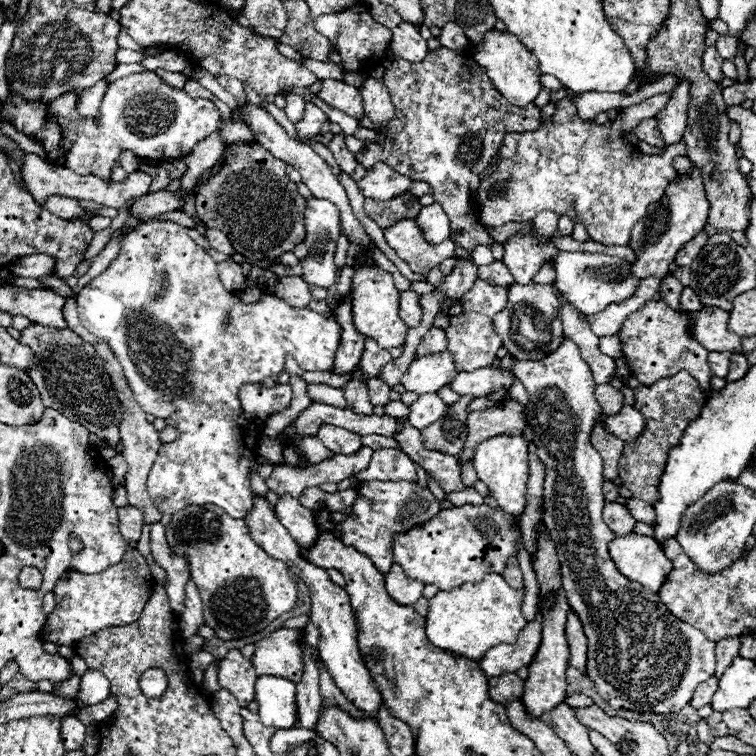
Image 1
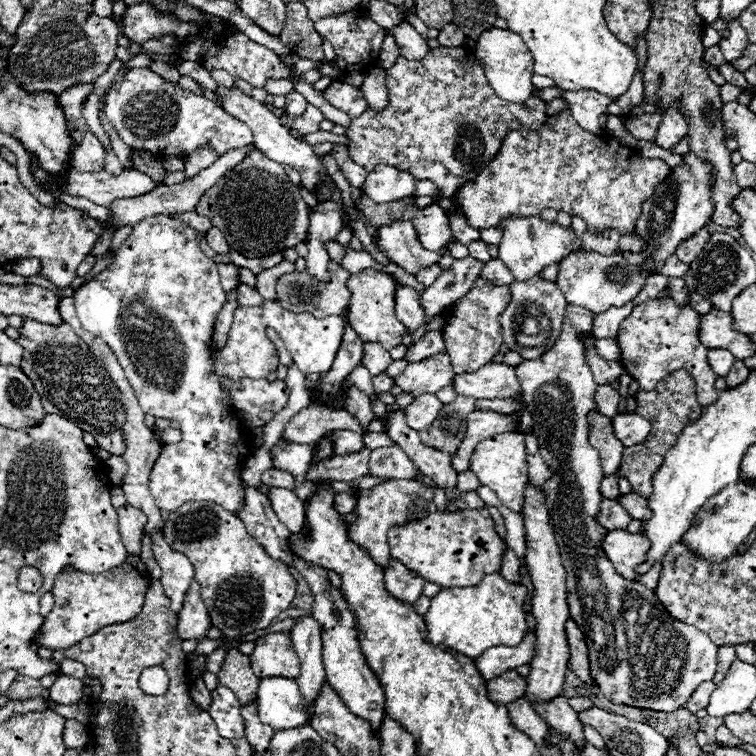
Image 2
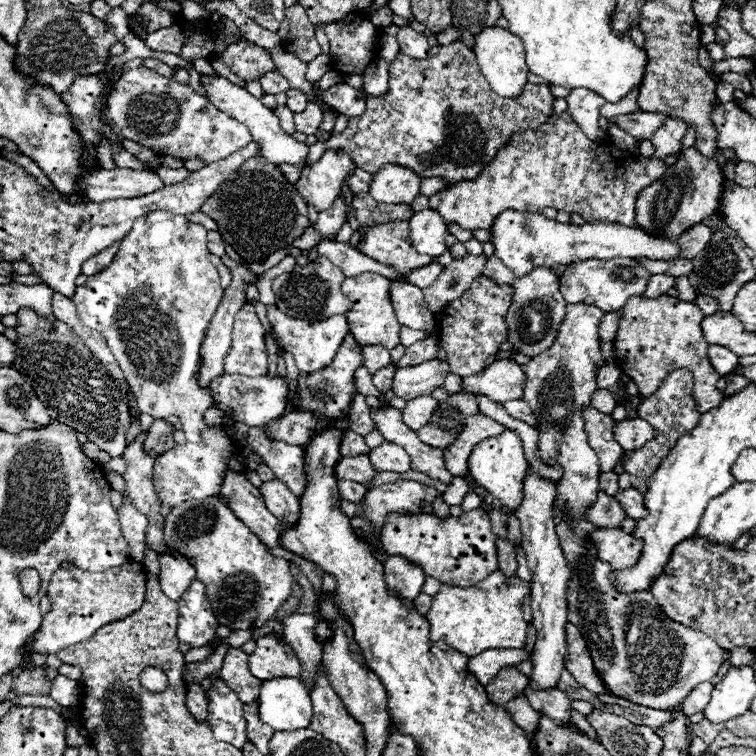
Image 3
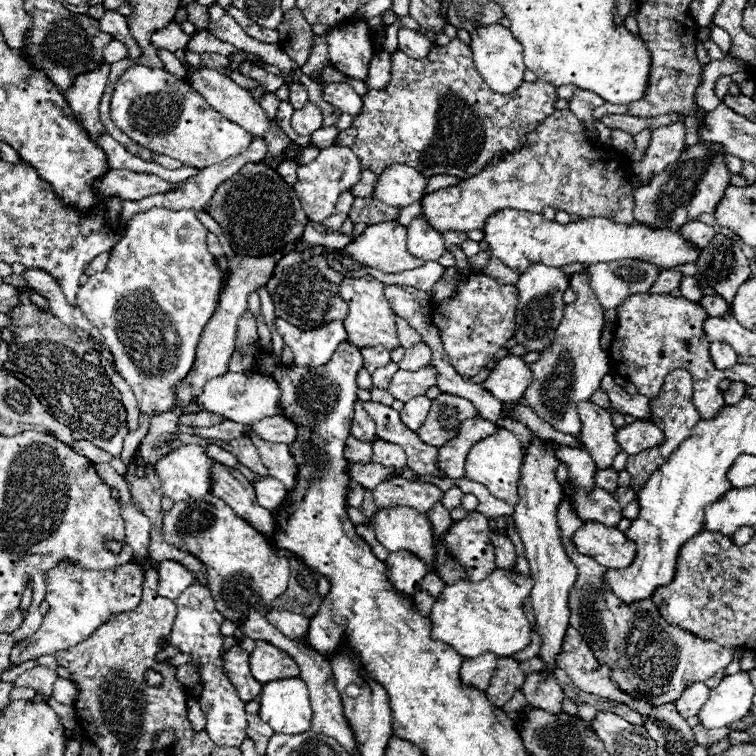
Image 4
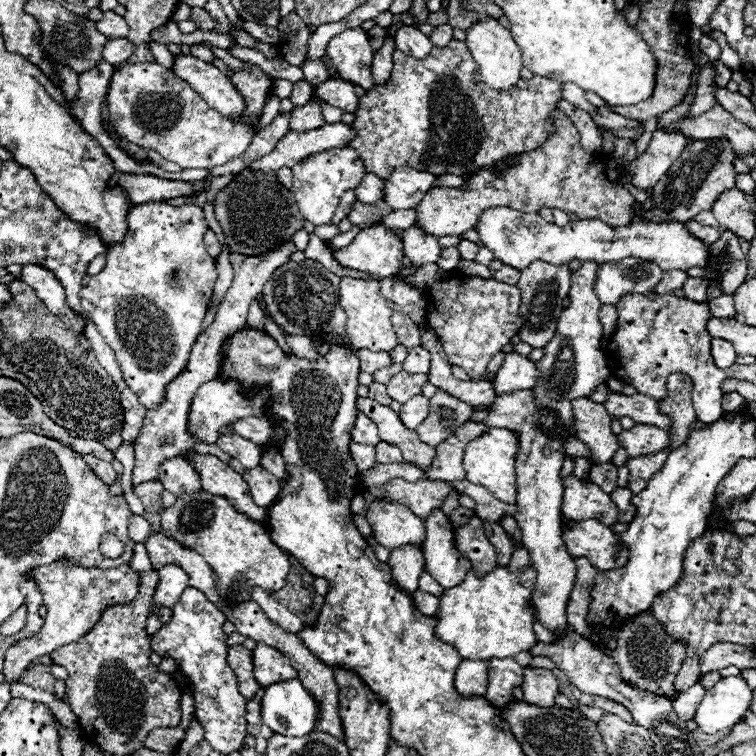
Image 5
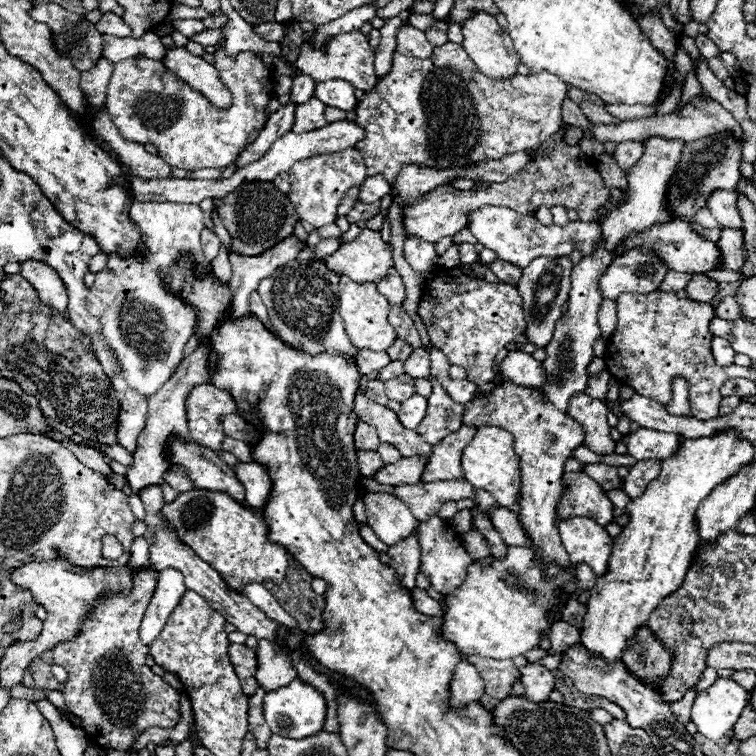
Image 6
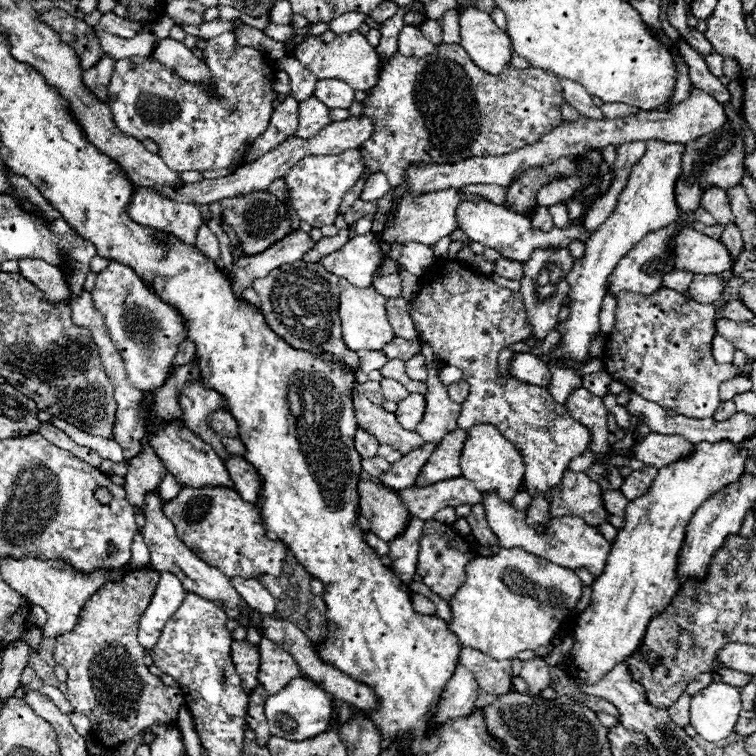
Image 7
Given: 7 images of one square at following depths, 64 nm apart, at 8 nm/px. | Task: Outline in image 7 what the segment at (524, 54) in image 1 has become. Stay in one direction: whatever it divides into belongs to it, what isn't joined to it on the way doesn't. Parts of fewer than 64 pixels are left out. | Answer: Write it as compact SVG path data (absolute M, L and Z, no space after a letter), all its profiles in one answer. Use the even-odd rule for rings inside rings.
M466 8L460 14L460 46L488 74L500 74L512 60L512 42L488 12Z

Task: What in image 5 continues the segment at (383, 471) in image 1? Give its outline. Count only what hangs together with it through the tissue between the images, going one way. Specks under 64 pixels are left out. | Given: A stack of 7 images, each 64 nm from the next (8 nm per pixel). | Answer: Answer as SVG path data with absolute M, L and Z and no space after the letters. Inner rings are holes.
M378 442L376 446L376 460L380 464L398 464L402 462L402 452L394 446L394 444L386 444L386 442Z

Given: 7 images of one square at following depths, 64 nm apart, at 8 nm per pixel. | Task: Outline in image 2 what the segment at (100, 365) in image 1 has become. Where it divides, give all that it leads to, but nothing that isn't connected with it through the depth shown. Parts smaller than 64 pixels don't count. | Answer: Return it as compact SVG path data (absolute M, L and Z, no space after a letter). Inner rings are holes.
M26 318L24 326L20 328L18 344L26 348L20 368L36 386L44 410L74 422L84 432L90 432L98 446L112 456L122 456L124 406L120 390L110 380L104 362L98 360L94 352L90 352L90 348L74 334L68 324L48 326Z

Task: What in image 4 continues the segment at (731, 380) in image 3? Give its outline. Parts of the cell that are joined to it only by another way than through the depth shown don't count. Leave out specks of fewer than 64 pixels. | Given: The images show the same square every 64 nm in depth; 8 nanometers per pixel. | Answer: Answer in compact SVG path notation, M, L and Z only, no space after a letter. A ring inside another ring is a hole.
M734 382L734 384L730 384L730 388L724 392L724 402L726 402L726 404L736 404L736 402L744 396L744 388L746 388L744 382Z

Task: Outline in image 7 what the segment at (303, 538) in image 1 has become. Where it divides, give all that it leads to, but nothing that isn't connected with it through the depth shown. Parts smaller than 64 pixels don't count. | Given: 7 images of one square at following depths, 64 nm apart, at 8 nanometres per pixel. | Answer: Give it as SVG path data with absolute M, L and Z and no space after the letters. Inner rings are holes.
M232 456L224 464L226 464L228 474L230 474L232 482L236 484L236 490L240 492L242 500L256 504L260 498L260 488L262 488L262 480L260 480L258 470L240 456Z

